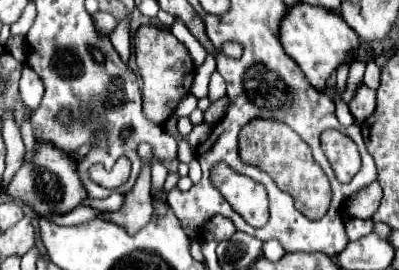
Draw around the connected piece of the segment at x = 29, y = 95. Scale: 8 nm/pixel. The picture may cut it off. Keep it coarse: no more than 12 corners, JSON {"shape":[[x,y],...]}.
{"shape":[[24,66],[20,96],[28,108],[38,108],[44,86],[32,68]]}

